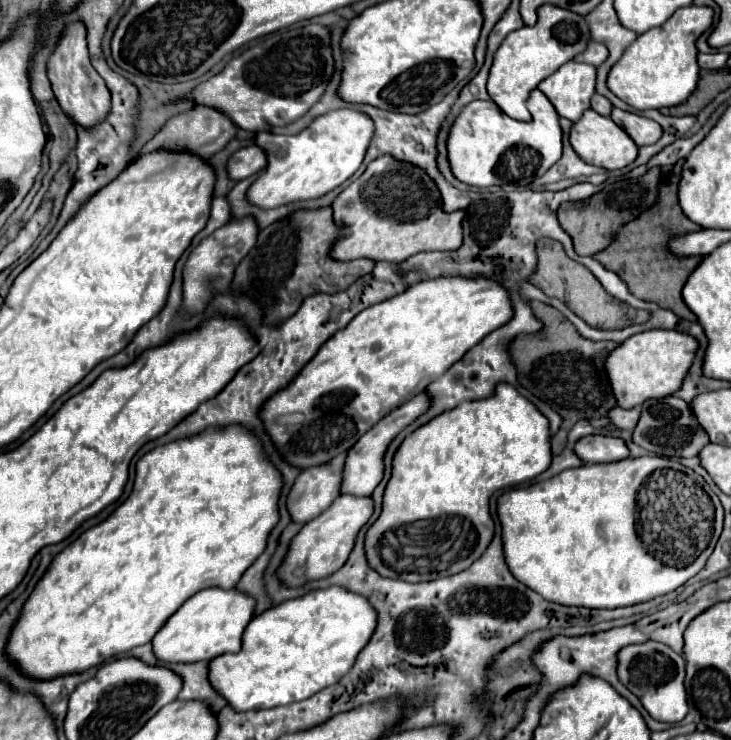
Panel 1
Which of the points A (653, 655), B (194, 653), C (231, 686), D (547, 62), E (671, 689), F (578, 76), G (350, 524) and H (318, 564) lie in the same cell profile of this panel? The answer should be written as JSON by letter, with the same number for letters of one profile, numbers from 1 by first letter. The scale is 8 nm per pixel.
{"A":1,"B":2,"C":3,"D":4,"E":1,"F":5,"G":6,"H":6}

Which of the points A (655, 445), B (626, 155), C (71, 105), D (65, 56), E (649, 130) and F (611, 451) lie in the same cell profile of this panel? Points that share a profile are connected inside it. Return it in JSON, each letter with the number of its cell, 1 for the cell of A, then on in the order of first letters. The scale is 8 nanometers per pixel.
{"A":1,"B":2,"C":3,"D":3,"E":4,"F":5}

